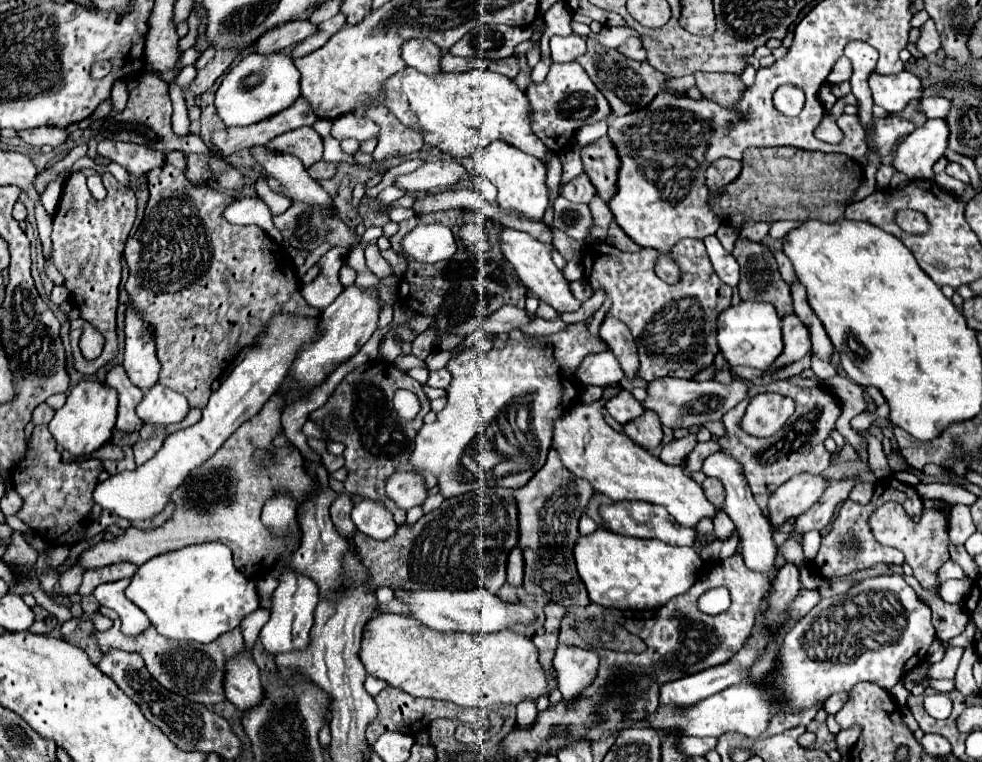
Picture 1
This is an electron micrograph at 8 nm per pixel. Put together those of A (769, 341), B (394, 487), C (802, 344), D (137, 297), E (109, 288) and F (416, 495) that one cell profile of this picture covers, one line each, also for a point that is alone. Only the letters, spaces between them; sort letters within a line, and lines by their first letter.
A
B F
C
D
E

